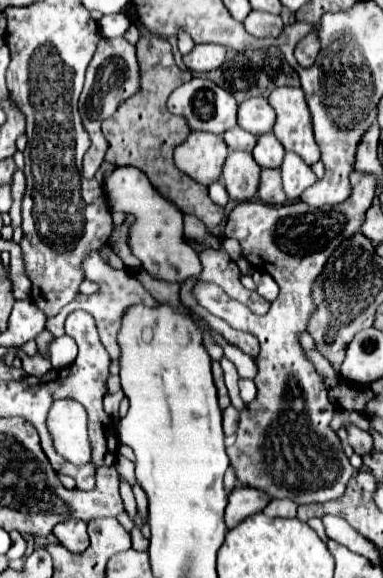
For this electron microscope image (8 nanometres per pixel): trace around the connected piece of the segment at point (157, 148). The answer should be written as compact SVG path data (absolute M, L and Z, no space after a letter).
M147 32L141 34L137 42L137 58L141 66L141 92L125 100L113 116L103 122L103 134L109 142L109 150L105 154L105 162L113 166L135 166L143 170L151 184L171 200L183 214L197 216L209 230L215 228L223 220L223 208L211 202L207 196L207 186L195 182L187 174L183 174L173 162L173 150L187 138L191 132L183 118L175 118L167 110L169 94L181 86L183 82L191 80L191 72L183 72L171 54L171 44L165 38L151 36Z

